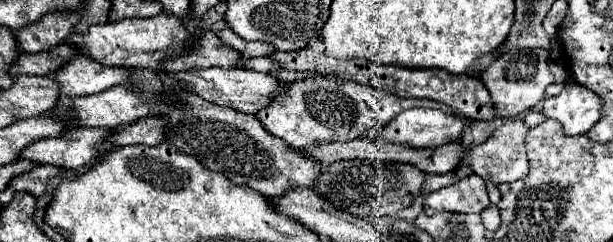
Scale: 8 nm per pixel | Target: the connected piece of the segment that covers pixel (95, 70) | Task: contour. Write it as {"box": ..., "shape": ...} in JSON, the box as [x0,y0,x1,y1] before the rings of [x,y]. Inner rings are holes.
{"box":[54,55,130,97],"shape":[[[76,55],[66,67],[62,67],[54,79],[62,85],[66,97],[96,95],[114,85],[126,83],[130,79],[130,69],[126,67],[100,67],[88,55]]]}

